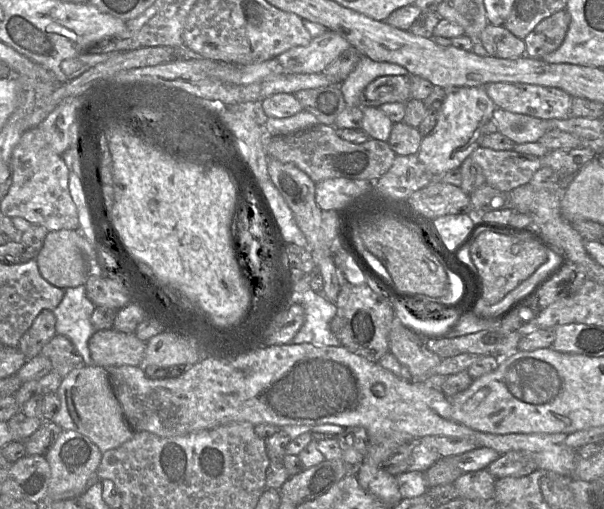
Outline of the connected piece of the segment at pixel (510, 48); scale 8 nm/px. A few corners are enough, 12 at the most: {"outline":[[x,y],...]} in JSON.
{"outline":[[488,24],[480,41],[489,56],[515,59],[525,43],[503,25]]}

